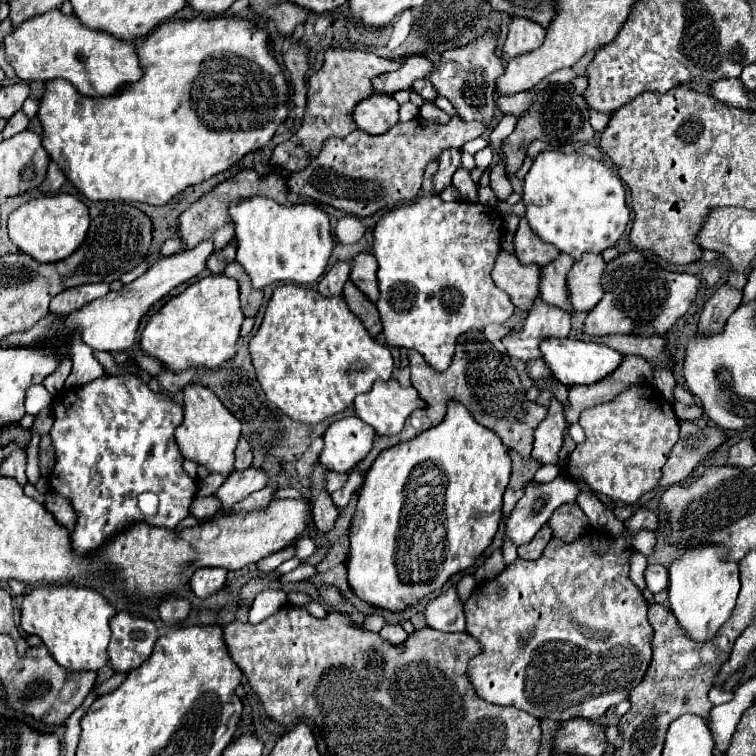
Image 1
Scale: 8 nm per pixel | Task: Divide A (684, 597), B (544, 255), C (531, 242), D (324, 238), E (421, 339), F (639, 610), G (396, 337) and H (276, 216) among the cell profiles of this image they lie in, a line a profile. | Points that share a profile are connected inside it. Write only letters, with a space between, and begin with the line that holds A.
A
B C
D H
E G
F

